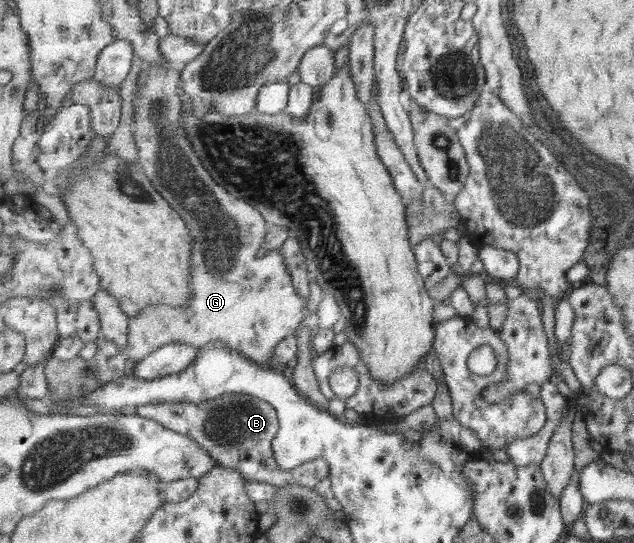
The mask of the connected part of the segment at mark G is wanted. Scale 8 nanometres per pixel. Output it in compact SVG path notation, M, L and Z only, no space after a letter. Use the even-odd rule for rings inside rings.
M171 62L148 64L152 66L146 77L145 85L138 86L137 96L133 101L135 124L134 138L139 158L136 163L144 168L153 183L153 188L171 203L171 206L190 225L194 237L193 274L190 289L192 302L189 307L151 306L145 308L143 315L131 320L128 358L140 362L151 356L155 350L170 343L195 345L197 349L211 343L227 343L233 351L238 351L255 364L270 367L275 350L279 344L300 329L301 322L307 317L307 300L295 288L286 258L279 249L265 248L267 222L263 214L253 208L246 200L231 196L223 186L219 186L211 174L205 170L195 148L191 145L183 118L183 93L177 89L177 80L181 78L182 68Z

